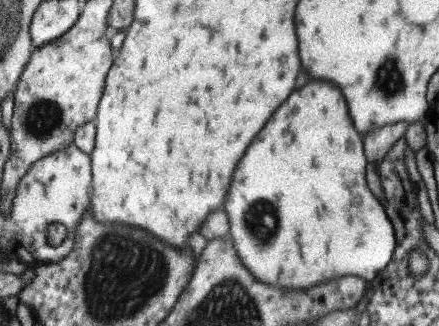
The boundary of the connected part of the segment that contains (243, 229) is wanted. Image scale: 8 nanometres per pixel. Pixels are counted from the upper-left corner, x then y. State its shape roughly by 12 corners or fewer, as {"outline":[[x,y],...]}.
{"outline":[[330,82],[292,92],[222,205],[262,283],[357,276],[396,248]]}

